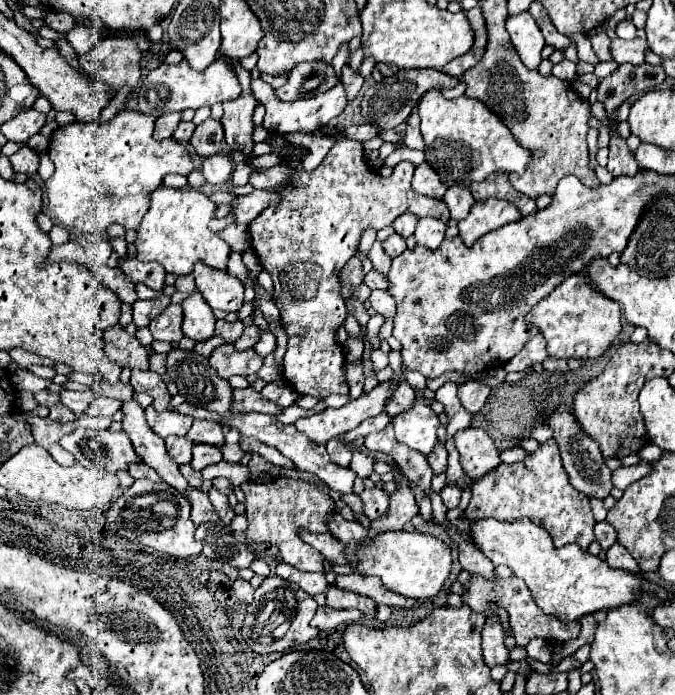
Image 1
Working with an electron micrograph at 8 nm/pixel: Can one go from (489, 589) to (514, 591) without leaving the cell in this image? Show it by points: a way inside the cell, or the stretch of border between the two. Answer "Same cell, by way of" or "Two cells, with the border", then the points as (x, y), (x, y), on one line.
Same cell, by way of (502, 582)

